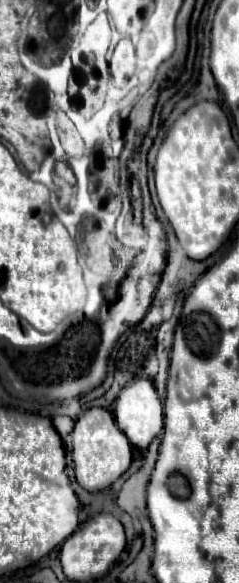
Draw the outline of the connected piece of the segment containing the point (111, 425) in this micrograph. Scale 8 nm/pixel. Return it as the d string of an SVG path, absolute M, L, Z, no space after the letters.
M92 407L74 425L72 431L72 461L76 471L76 481L86 491L102 491L110 487L132 463L132 447L126 435L116 427L114 417L108 409Z

